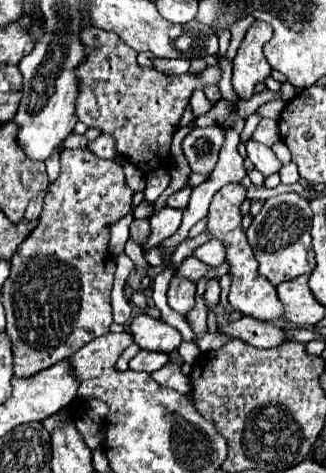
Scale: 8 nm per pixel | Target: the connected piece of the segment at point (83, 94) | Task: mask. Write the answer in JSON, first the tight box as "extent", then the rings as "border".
{"extent":[76,26,222,174],"border":[[[94,26],[80,30],[80,42],[84,44],[86,58],[76,68],[78,98],[76,118],[90,128],[100,128],[102,134],[116,140],[116,150],[144,174],[166,166],[170,162],[170,140],[174,126],[178,126],[192,92],[206,86],[218,86],[222,78],[222,66],[206,66],[200,74],[168,76],[156,68],[142,68],[136,62],[136,52],[130,50],[114,32],[106,32]]]}

